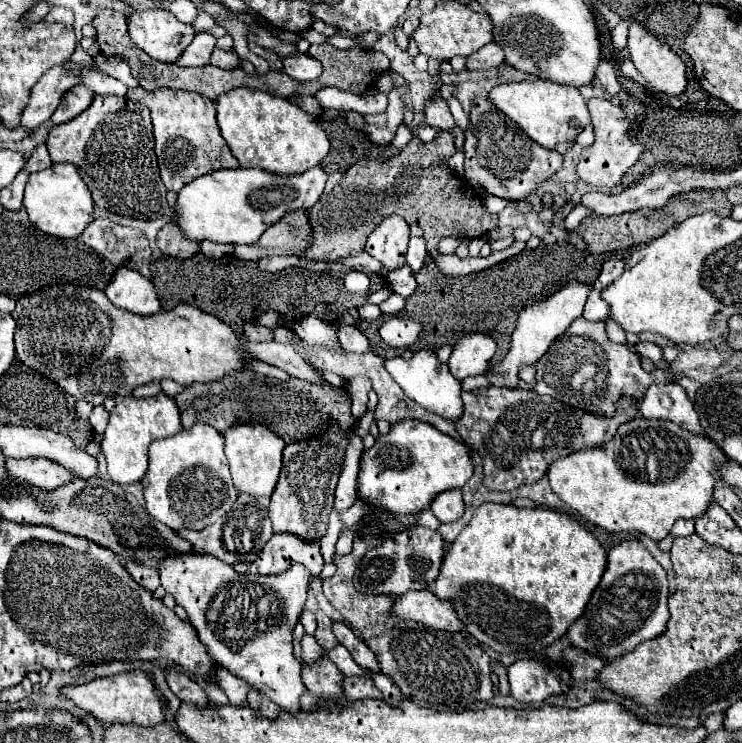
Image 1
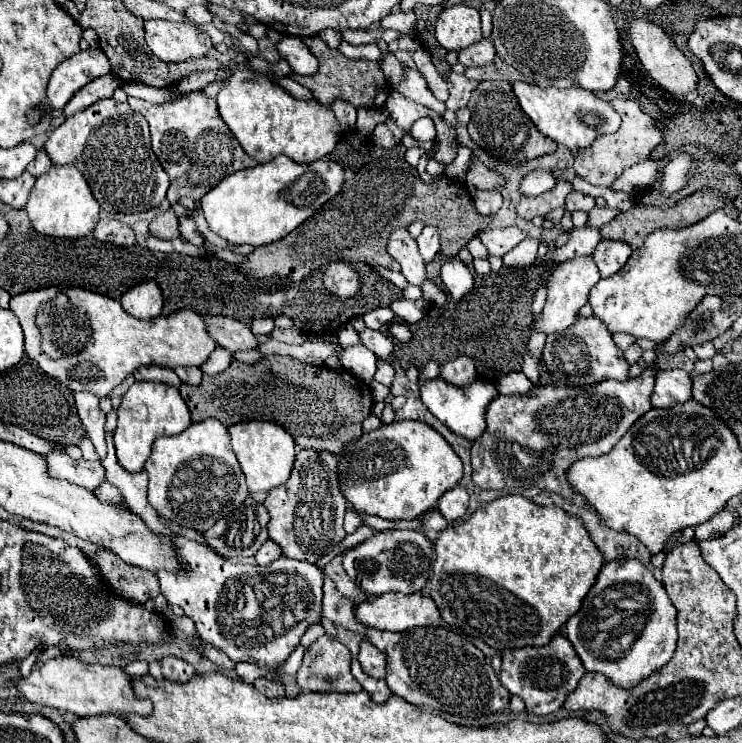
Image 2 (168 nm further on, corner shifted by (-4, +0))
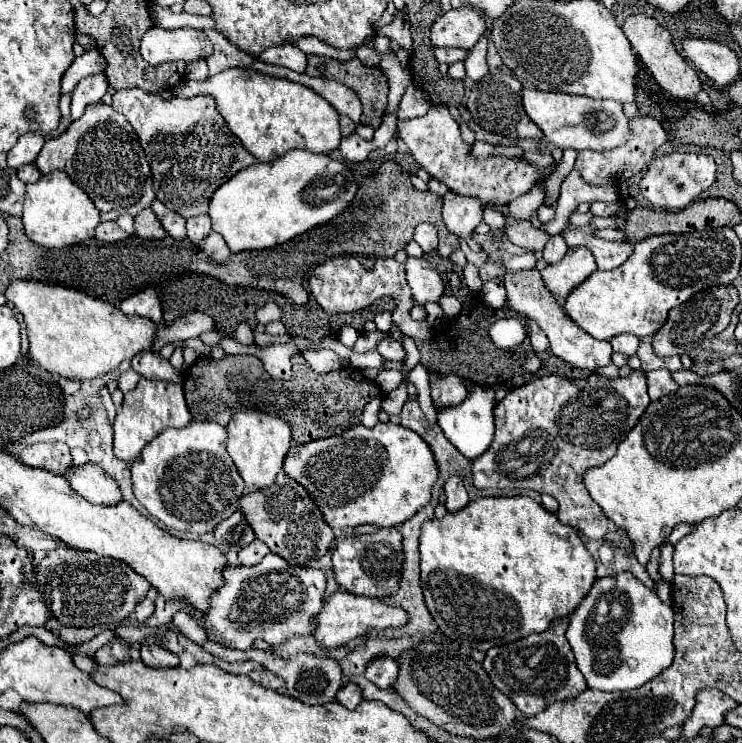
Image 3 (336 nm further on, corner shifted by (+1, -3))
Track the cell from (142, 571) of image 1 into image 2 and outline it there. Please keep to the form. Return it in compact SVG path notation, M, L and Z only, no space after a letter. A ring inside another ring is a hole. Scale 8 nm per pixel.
M101 550L99 554L93 554L91 560L99 566L103 580L115 588L115 594L133 602L147 602L159 594L159 582L153 572L129 566L115 552Z

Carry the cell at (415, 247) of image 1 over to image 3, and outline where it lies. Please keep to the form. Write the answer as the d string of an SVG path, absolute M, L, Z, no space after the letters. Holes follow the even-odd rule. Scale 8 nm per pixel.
M420 223L414 231L414 241L424 249L424 253L430 253L438 247L438 233L436 227L430 223Z

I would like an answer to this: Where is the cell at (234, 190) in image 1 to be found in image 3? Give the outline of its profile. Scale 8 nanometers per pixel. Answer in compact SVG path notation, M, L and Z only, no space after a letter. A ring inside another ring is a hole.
M292 149L286 155L278 157L276 161L256 163L238 171L230 181L226 181L226 185L222 185L222 189L218 189L218 193L214 193L208 213L212 217L212 229L224 237L232 253L270 249L314 227L334 221L342 211L350 207L350 203L354 201L356 189L358 189L358 183L342 161L332 159L330 155L318 155L304 149Z

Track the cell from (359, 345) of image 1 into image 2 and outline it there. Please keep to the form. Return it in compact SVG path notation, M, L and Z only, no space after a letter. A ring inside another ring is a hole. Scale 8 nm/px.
M365 328L359 332L359 340L363 346L367 346L371 352L375 352L377 358L385 358L393 352L393 340L379 330Z

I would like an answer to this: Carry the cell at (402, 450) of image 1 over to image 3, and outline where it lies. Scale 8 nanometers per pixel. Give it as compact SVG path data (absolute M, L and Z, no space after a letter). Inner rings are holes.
M388 421L372 429L356 425L340 435L294 445L286 453L284 473L310 493L324 521L334 531L342 531L366 523L396 527L410 519L430 501L438 465L418 433Z

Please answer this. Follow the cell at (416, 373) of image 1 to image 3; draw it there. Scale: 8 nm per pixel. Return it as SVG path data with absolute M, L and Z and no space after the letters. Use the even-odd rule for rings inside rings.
M476 385L474 391L468 395L468 399L456 407L446 407L442 411L438 411L438 425L444 431L444 435L448 437L448 441L470 461L478 459L492 443L494 439L494 391L488 387L480 387Z

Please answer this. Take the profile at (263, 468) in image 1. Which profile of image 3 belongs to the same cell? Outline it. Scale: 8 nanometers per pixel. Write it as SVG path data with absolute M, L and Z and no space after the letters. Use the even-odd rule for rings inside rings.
M242 407L232 415L226 429L228 429L228 453L246 485L252 485L256 489L270 487L276 475L282 471L282 461L292 445L290 425L270 413Z

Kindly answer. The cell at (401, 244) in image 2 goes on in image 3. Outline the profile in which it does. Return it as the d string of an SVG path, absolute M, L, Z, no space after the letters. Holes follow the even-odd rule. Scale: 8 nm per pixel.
M410 257L406 263L406 279L408 279L408 285L412 287L414 301L420 305L428 301L438 303L446 291L444 279L440 277L438 271L432 269L432 265L426 259Z

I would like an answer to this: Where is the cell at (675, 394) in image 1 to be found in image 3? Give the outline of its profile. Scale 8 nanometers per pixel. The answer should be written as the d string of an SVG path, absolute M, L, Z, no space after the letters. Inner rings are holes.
M668 369L648 371L646 381L648 381L648 395L652 401L658 401L658 397L662 397L666 393L674 393L674 389L678 389L678 385L672 379L672 373Z

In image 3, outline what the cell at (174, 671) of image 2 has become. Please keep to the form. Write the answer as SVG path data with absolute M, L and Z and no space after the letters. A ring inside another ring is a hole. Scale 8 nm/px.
M158 643L142 645L140 647L140 657L150 667L176 667L178 665L178 657L172 651L160 647Z

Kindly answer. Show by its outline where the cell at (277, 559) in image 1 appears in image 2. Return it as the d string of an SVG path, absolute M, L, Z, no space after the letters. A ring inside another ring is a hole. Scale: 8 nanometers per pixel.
M267 540L267 542L259 548L259 552L255 554L255 560L257 560L259 566L267 566L269 562L277 560L279 556L283 556L281 546L279 546L277 542L273 542L273 540Z

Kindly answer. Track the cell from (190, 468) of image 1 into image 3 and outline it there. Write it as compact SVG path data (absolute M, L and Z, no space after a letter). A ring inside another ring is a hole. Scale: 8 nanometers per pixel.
M204 421L182 429L164 429L132 461L132 491L148 513L168 529L202 535L216 529L220 521L240 507L244 481L226 451L226 427Z

